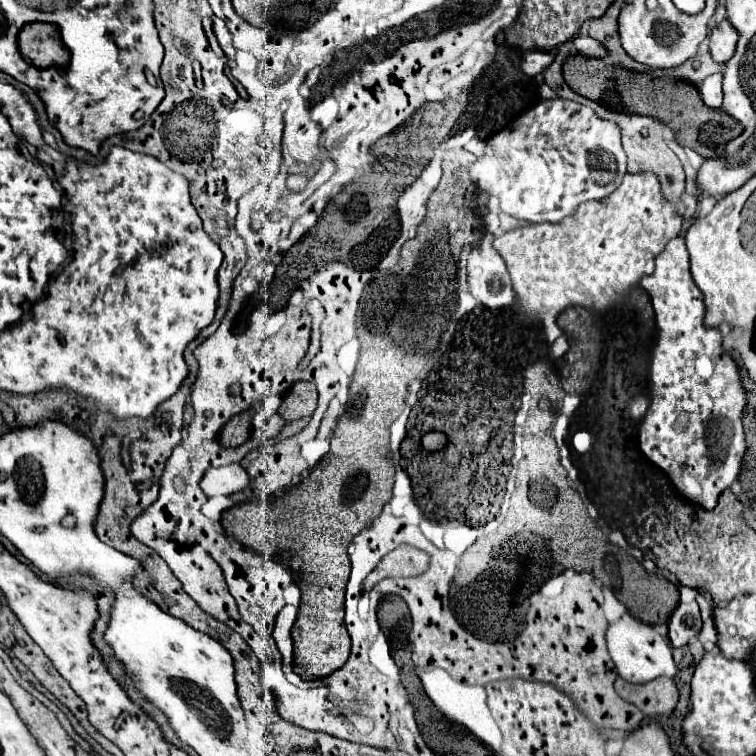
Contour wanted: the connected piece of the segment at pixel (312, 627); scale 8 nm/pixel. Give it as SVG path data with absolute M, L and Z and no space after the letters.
M306 606L306 610L298 610L302 614L302 622L294 622L292 640L294 640L294 672L302 680L316 680L332 674L342 668L350 656L350 636L344 626L344 610L338 606Z

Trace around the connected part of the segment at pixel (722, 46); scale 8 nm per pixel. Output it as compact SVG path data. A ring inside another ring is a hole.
M722 20L712 32L710 32L710 54L712 60L726 64L736 50L736 42L738 42L738 32L732 28L732 24L728 20Z

